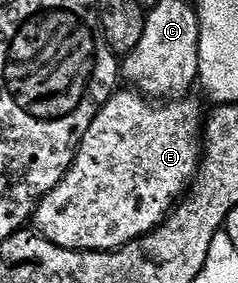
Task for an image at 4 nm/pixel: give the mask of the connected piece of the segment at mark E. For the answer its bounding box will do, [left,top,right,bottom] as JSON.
[32,91,204,253]

